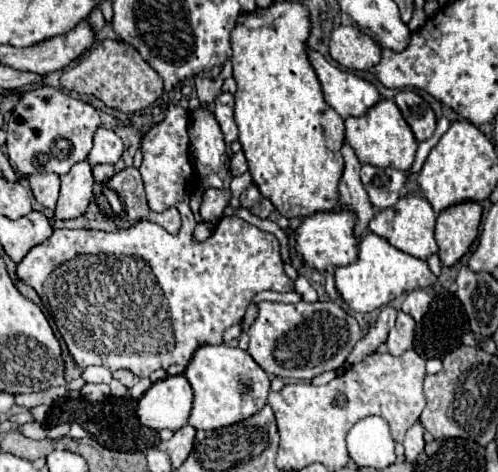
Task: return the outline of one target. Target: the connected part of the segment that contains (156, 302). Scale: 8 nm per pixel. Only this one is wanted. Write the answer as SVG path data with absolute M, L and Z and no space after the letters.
M172 106L166 110L164 120L144 136L140 146L144 158L138 170L142 174L148 206L154 212L164 212L172 206L178 208L182 214L182 230L176 236L146 220L140 220L134 228L118 232L54 230L54 234L46 242L34 246L16 268L18 280L38 292L40 300L52 314L70 356L80 368L104 366L112 372L126 368L144 378L158 368L166 370L172 364L186 366L198 346L222 344L224 330L242 322L248 304L258 292L294 290L294 282L284 272L280 244L274 234L250 226L238 216L224 216L210 238L204 242L194 240L196 220L186 190L186 182L192 182L194 176L188 154L188 122L190 112L182 106Z

